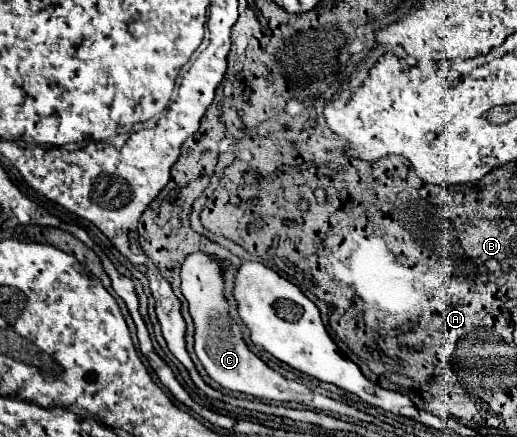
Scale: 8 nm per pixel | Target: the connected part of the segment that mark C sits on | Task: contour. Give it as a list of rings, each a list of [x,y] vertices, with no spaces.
[[[192,253],[186,257],[182,265],[182,295],[186,297],[190,305],[190,315],[196,325],[196,335],[194,335],[196,337],[196,355],[212,381],[216,381],[222,389],[246,393],[246,395],[252,395],[268,403],[270,401],[278,401],[278,403],[292,401],[292,403],[300,403],[309,409],[319,409],[326,413],[336,413],[336,415],[346,415],[346,417],[352,415],[354,419],[362,417],[362,413],[356,411],[354,407],[334,401],[330,397],[324,397],[308,389],[302,383],[288,381],[278,371],[262,363],[244,343],[240,325],[234,319],[230,319],[228,303],[222,295],[222,287],[224,287],[222,273],[214,257],[208,257],[206,253]]]

